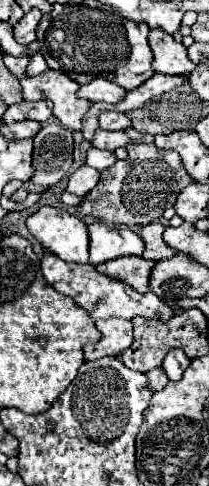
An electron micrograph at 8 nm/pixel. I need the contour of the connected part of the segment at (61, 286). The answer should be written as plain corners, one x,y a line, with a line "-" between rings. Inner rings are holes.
44,253
42,257
42,273
44,279
60,293
72,297
82,309
88,311
88,315
98,321
98,319
108,319
108,317
120,317
120,319
132,319
136,315
142,315
146,319
162,319
166,321
168,317
174,315
174,309
164,305
154,293
136,293
130,285
124,285
120,281
112,281
100,273
92,265
74,265
66,263
60,257
52,253

